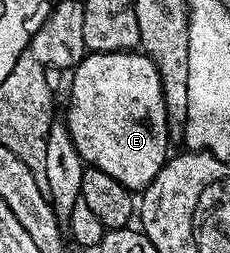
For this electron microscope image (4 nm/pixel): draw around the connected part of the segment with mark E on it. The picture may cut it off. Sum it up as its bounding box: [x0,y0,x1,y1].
[64,50,170,190]

